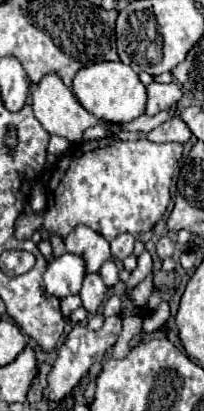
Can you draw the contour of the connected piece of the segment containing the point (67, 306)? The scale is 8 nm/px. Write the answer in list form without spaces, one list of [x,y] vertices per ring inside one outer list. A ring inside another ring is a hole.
[[[72,294],[72,296],[66,296],[66,298],[62,298],[62,302],[60,302],[60,308],[62,308],[64,316],[70,316],[70,312],[72,312],[72,310],[76,310],[80,304],[82,304],[80,296],[78,296],[78,294]]]

